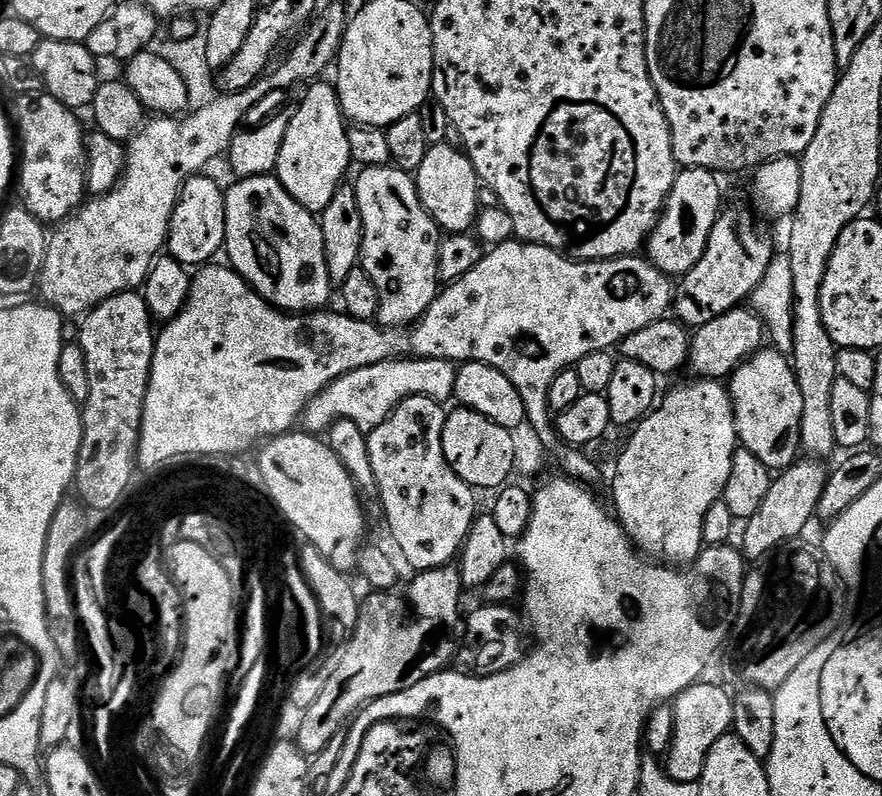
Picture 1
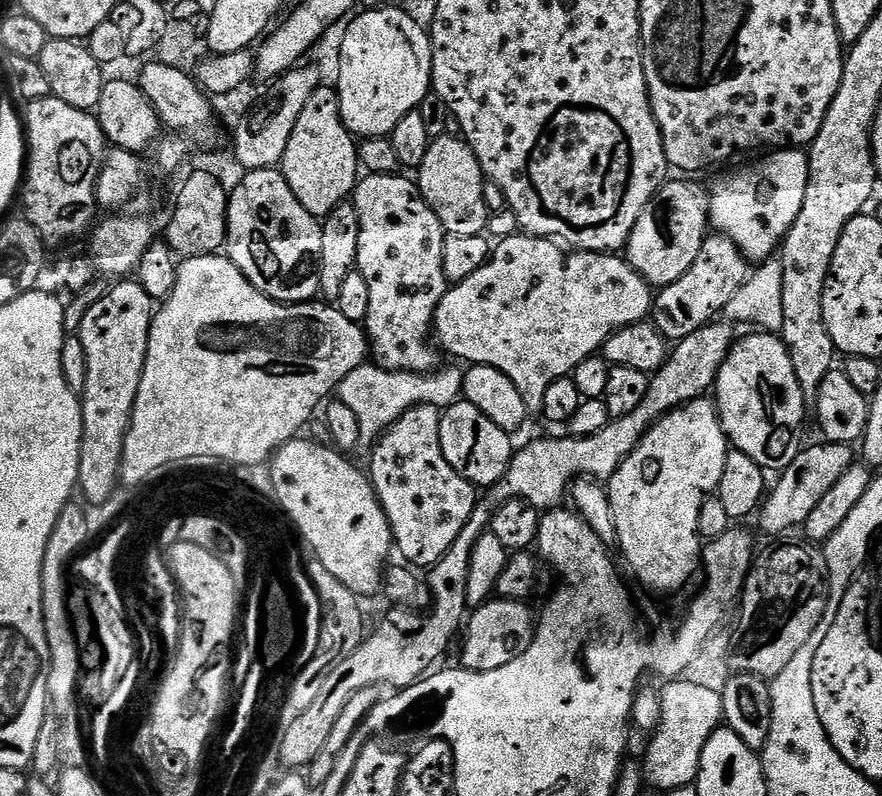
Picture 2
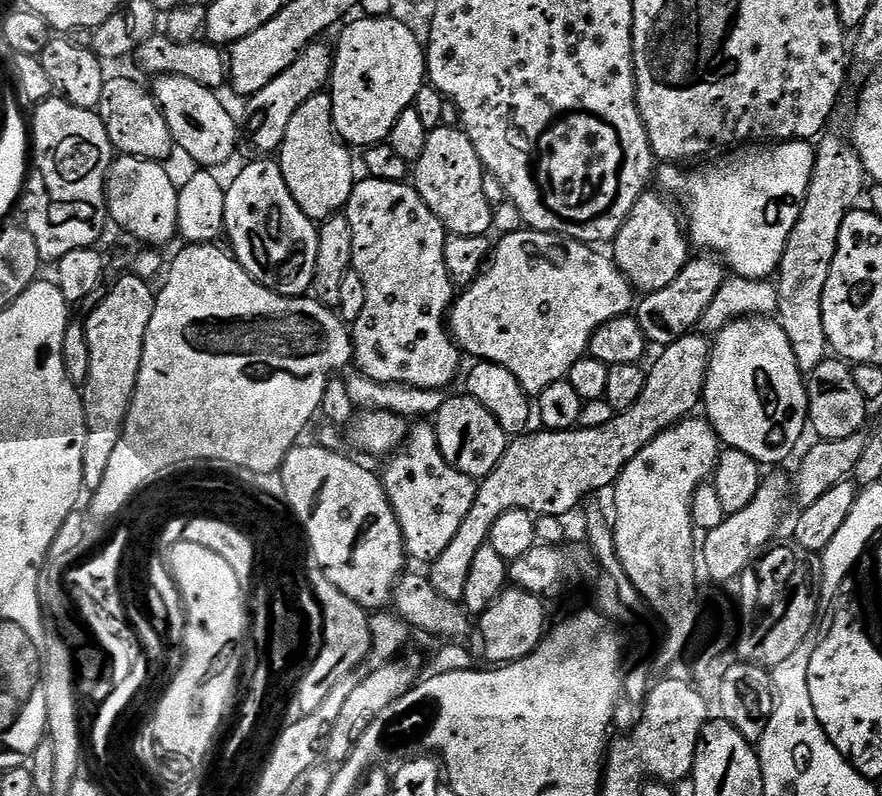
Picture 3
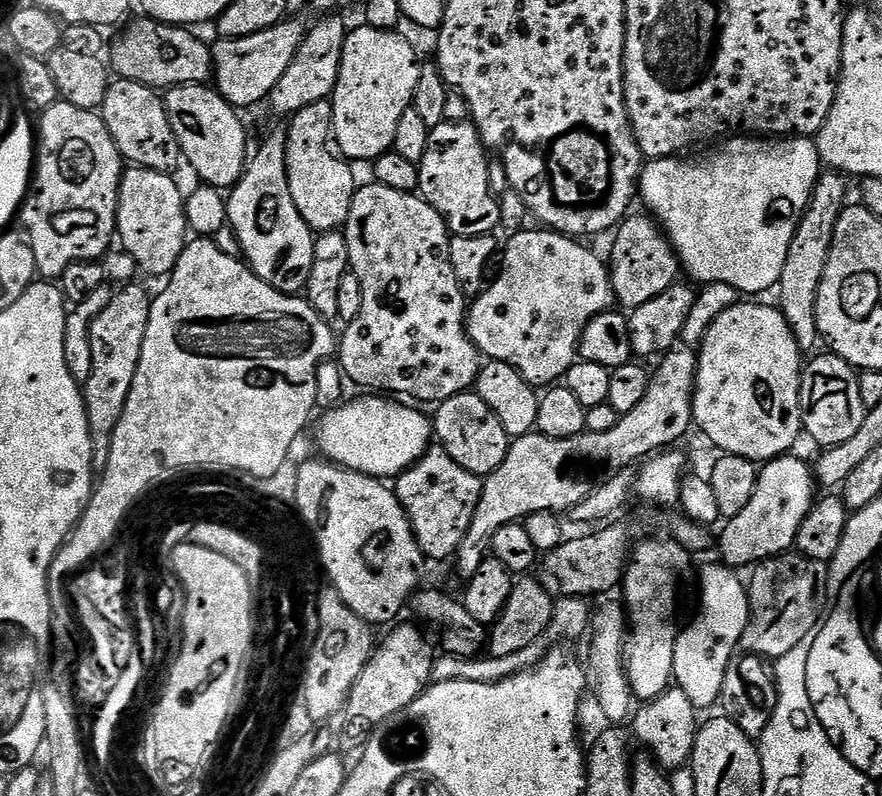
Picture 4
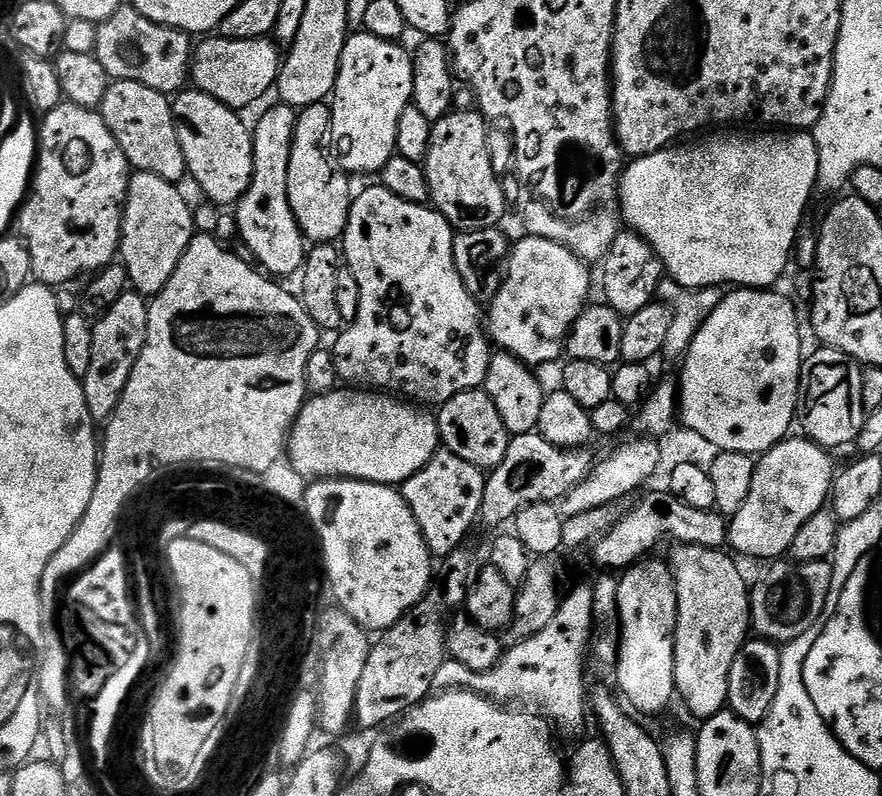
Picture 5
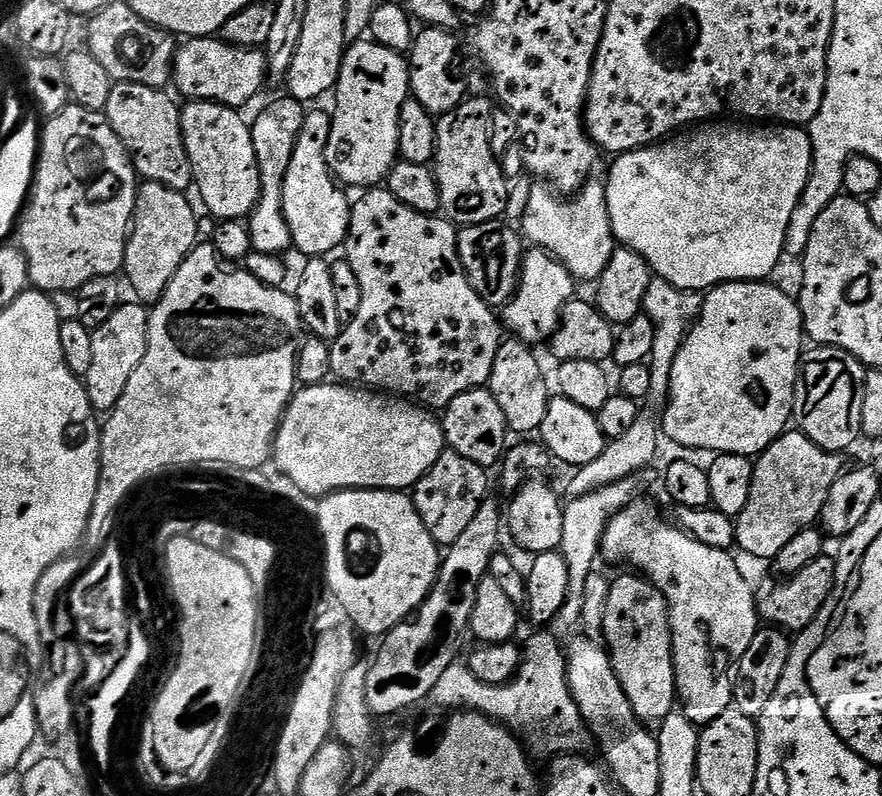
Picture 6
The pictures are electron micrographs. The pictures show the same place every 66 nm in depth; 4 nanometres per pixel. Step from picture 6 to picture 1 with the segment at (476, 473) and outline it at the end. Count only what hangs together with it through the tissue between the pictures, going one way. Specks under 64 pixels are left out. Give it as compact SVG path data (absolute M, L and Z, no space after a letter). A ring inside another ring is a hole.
M411 396L393 410L382 426L367 433L370 466L374 466L374 478L378 478L380 503L384 505L388 528L405 562L416 572L429 572L431 568L451 565L459 557L470 526L478 515L477 493L469 484L462 482L458 474L454 474L442 450L442 430L447 417L448 412L441 401L425 396Z

